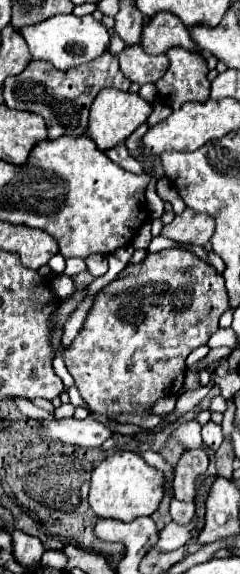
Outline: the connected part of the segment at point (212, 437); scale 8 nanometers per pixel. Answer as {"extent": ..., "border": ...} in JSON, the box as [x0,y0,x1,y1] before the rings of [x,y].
{"extent":[202,421,222,451],"border":[[[208,421],[204,427],[202,427],[202,439],[208,447],[212,447],[214,451],[222,445],[222,427],[214,421]]]}

